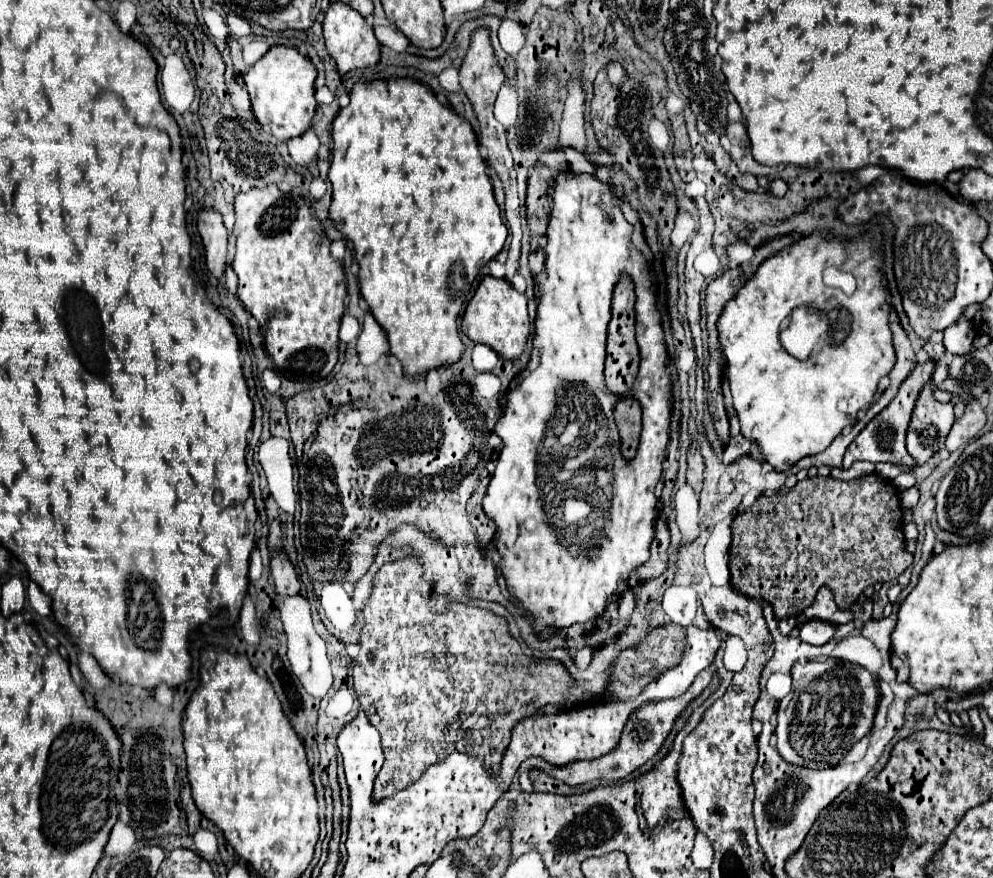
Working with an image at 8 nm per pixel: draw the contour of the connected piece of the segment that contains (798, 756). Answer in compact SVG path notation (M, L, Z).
M832 657L814 659L814 661L806 661L806 663L794 663L792 665L792 689L794 689L794 693L786 695L780 701L780 705L778 705L778 725L776 725L776 739L778 739L776 749L788 763L800 765L800 767L806 767L806 769L826 769L826 767L832 767L832 765L836 765L836 753L846 755L856 741L860 741L862 737L866 737L866 733L870 733L870 729L874 725L876 711L878 711L878 703L880 703L880 689L878 689L876 679L872 677L872 673L866 667L850 663L850 661L842 661L842 659L832 659Z

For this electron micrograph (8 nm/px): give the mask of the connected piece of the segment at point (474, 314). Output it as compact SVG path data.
M486 275L474 297L470 299L464 317L462 317L462 331L474 341L492 347L504 359L516 359L526 347L530 337L530 317L526 307L526 297L518 293L506 279L496 279Z

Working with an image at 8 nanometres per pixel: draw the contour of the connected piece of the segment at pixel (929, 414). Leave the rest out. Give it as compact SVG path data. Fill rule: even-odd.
M924 385L912 411L906 433L908 453L916 459L916 467L924 465L944 447L944 439L954 423L954 405L940 403L930 385Z

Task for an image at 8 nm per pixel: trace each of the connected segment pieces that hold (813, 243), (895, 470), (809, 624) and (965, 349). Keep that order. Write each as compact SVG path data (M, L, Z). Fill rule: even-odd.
M880 225L872 227L864 235L858 235L856 239L828 239L824 231L814 231L812 235L802 237L798 243L784 247L780 253L766 259L758 267L754 277L740 289L740 293L732 301L728 301L718 319L720 345L728 365L726 373L730 379L734 409L740 419L742 435L746 439L754 439L760 445L764 459L776 471L788 469L788 465L794 465L806 455L824 451L830 441L854 421L860 409L870 407L880 379L884 379L896 363L892 331L888 327L888 289L886 275L882 271L882 241L884 237ZM830 265L850 271L856 277L858 287L854 295L846 297L842 291L824 285L822 273ZM798 305L810 305L824 311L832 325L840 325L840 329L836 331L844 331L844 337L840 337L838 341L830 339L830 343L826 343L826 349L816 355L816 365L804 365L804 361L792 357L790 353L786 353L786 349L780 349L780 323Z
M876 465L876 473L884 475L886 479L896 479L900 473L908 473L912 469L904 469L904 465L890 465L890 467L878 467Z
M810 619L800 627L800 639L812 645L824 645L832 639L832 635L834 635L834 625L830 621Z
M956 323L944 331L944 347L952 355L968 355L972 351L972 341L976 329L970 323Z

